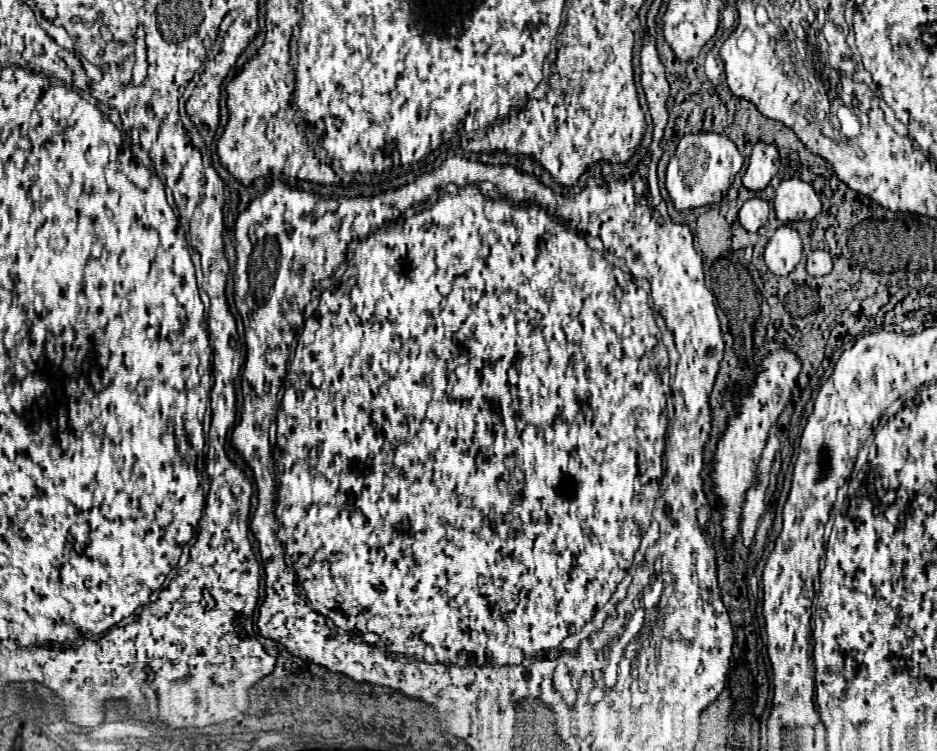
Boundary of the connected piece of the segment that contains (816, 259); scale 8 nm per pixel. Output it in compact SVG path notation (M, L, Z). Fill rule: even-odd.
M812 251L808 255L808 273L810 275L828 275L832 271L832 257L828 251Z

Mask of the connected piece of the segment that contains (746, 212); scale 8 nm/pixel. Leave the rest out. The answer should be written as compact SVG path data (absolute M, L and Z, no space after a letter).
M758 197L748 199L748 201L742 205L740 215L738 215L740 225L742 225L746 231L756 233L756 231L766 223L768 211L770 211L770 207L768 207L768 203L766 203L764 199L758 199Z

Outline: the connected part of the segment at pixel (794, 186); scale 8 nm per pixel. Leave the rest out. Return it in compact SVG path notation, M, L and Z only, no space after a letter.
M784 179L774 195L774 211L780 221L812 221L820 211L820 199L802 179Z

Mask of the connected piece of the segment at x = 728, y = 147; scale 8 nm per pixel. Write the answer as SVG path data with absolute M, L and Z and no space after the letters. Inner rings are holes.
M692 133L684 135L676 147L676 155L666 169L666 189L676 211L696 209L704 205L714 205L722 199L728 187L734 181L734 175L740 171L744 159L736 145L720 133Z

